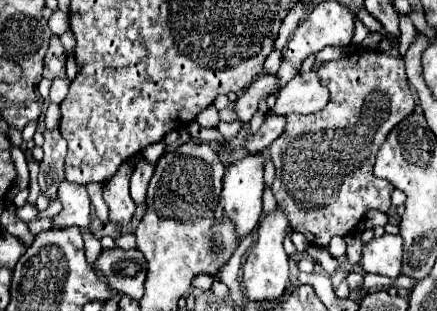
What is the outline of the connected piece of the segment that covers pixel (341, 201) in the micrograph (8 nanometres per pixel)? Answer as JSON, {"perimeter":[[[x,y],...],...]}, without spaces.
{"perimeter":[[[362,49],[348,53],[338,61],[328,61],[320,67],[320,79],[330,89],[330,101],[320,113],[312,115],[288,115],[288,129],[284,137],[278,137],[270,145],[270,157],[276,167],[276,179],[272,193],[290,221],[292,231],[306,235],[308,243],[326,247],[334,235],[348,235],[370,209],[388,211],[392,207],[390,195],[394,185],[372,175],[376,153],[386,141],[388,133],[400,123],[406,115],[414,111],[414,97],[406,81],[404,59],[388,57],[380,51]]]}

